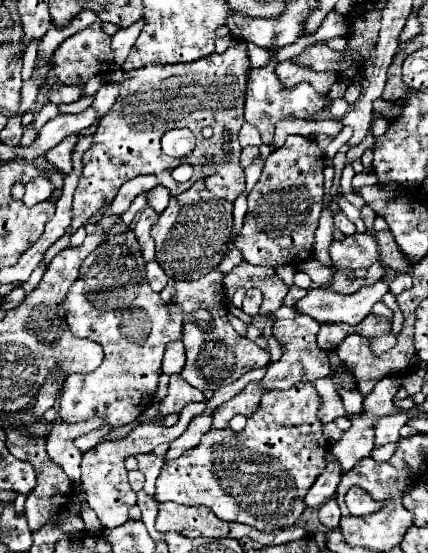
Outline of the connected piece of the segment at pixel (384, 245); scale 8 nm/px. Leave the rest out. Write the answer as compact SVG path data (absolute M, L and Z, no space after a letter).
M380 232L376 234L376 242L380 248L380 264L384 268L396 270L400 274L412 270L412 262L398 250L398 244L390 232Z

